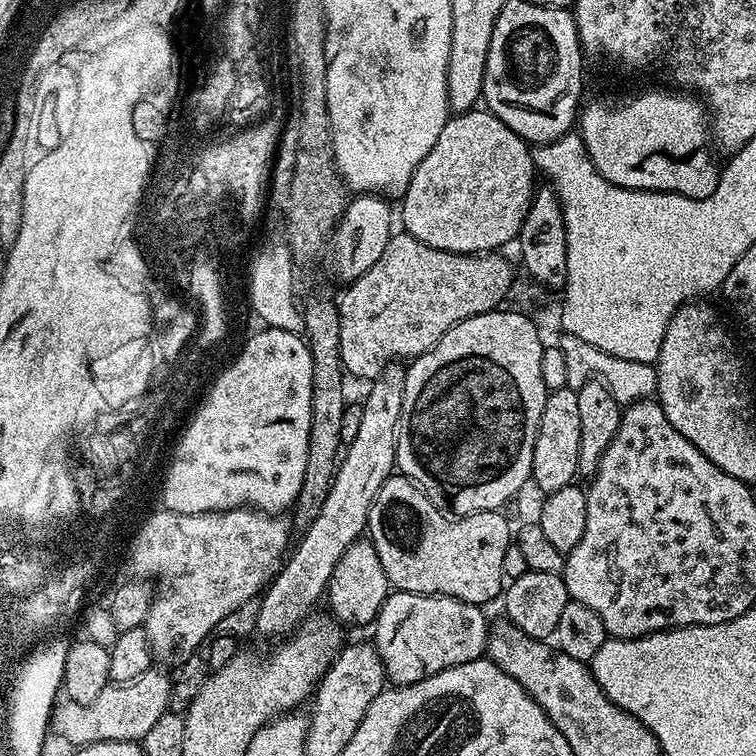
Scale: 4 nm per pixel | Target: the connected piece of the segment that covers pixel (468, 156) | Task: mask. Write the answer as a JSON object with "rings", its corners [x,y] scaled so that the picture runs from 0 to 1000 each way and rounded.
{"rings":[[[626,146],[594,152],[590,167],[585,167],[585,177],[579,177],[579,188],[574,188],[574,193],[569,193],[569,204],[563,204],[563,209],[558,209],[558,214],[553,214],[553,220],[540,242],[540,249],[534,253],[532,261],[534,271],[526,275],[528,290],[529,286],[534,290],[533,306],[548,315],[553,315],[553,320],[558,320],[563,325],[591,333],[646,336],[652,331],[665,329],[661,328],[665,323],[677,323],[688,311],[688,300],[697,286],[697,279],[701,278],[705,255],[712,249],[709,233],[712,234],[712,224],[704,212],[704,196],[698,187],[692,185],[680,172],[675,172],[675,167],[665,164],[653,149],[644,146]]]}

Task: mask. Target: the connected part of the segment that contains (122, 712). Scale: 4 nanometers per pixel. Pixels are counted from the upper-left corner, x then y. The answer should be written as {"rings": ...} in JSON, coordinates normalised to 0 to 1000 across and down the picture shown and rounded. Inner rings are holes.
{"rings":[[[198,881],[171,905],[144,902],[118,931],[75,930],[67,942],[66,963],[94,987],[110,987],[142,979],[173,979],[185,981],[204,962],[204,955],[224,940],[222,923],[228,899],[224,890]]]}

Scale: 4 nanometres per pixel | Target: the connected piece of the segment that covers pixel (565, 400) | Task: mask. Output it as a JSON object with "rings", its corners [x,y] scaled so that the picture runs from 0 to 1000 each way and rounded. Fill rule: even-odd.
{"rings":[[[739,513],[725,520],[722,537],[717,537],[717,553],[712,558],[712,574],[706,585],[702,639],[724,653],[758,639],[765,630],[765,585],[770,579],[770,562],[765,549],[765,521],[761,513]]]}

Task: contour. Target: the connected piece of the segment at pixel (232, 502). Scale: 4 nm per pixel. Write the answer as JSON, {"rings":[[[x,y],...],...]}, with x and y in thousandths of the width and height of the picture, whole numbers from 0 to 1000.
{"rings":[[[349,431],[344,439],[325,456],[316,480],[286,509],[279,528],[243,577],[222,632],[221,659],[228,672],[267,680],[332,669],[345,677],[370,680],[374,672],[381,675],[390,668],[405,627],[410,585],[413,475],[401,443],[384,440],[376,431]]]}

